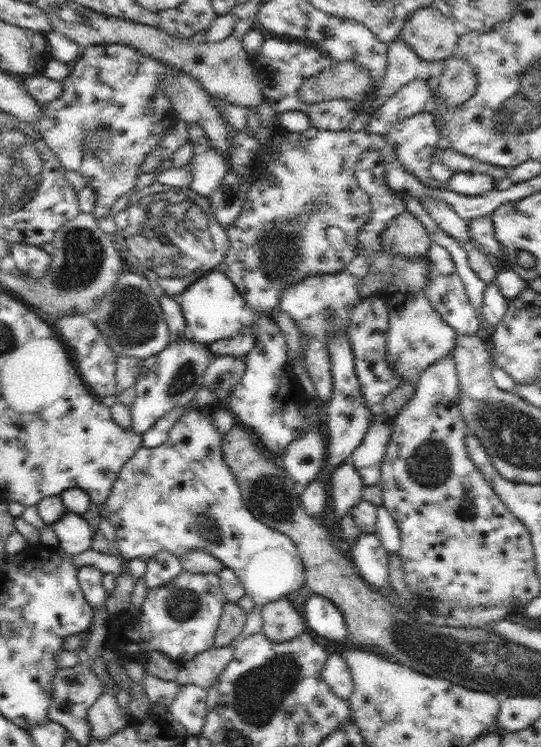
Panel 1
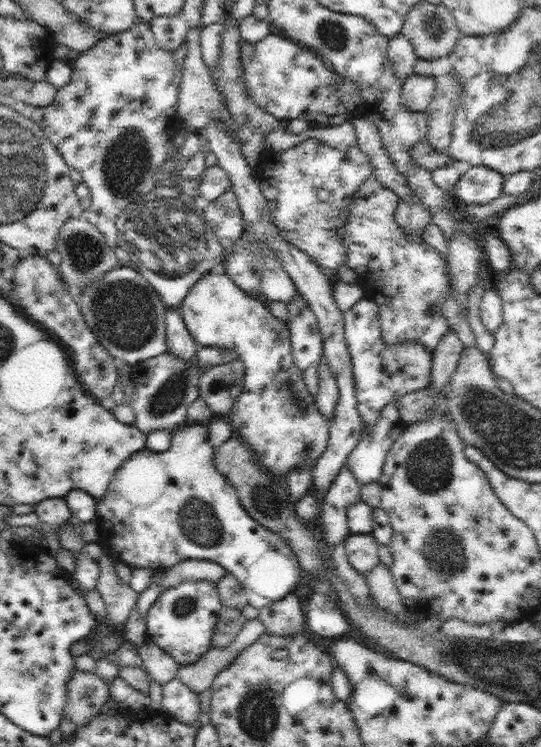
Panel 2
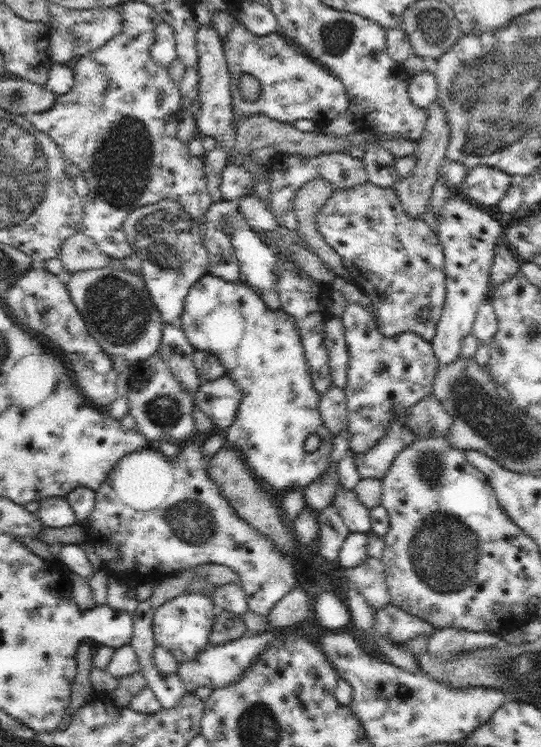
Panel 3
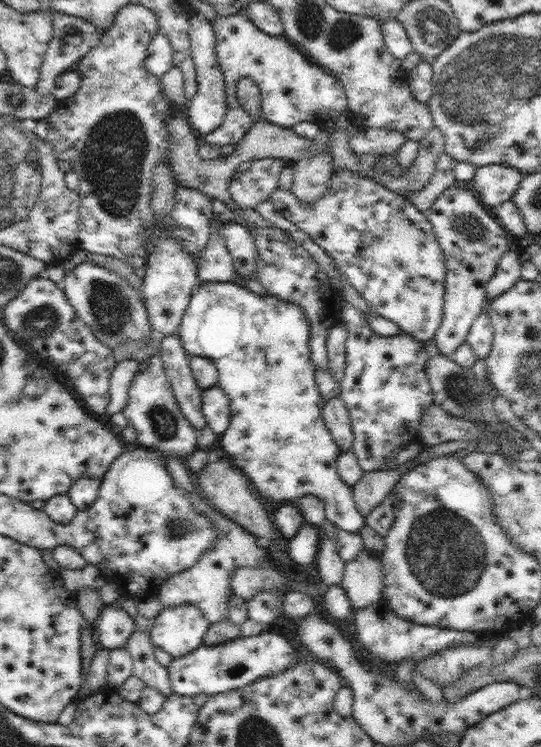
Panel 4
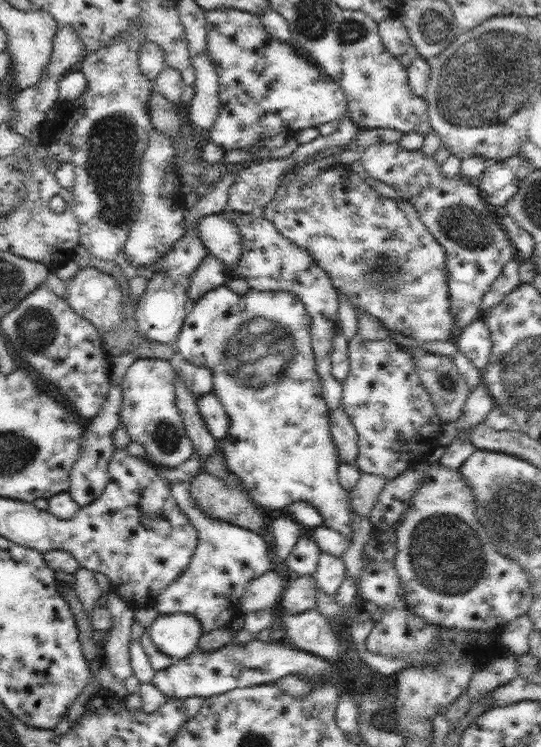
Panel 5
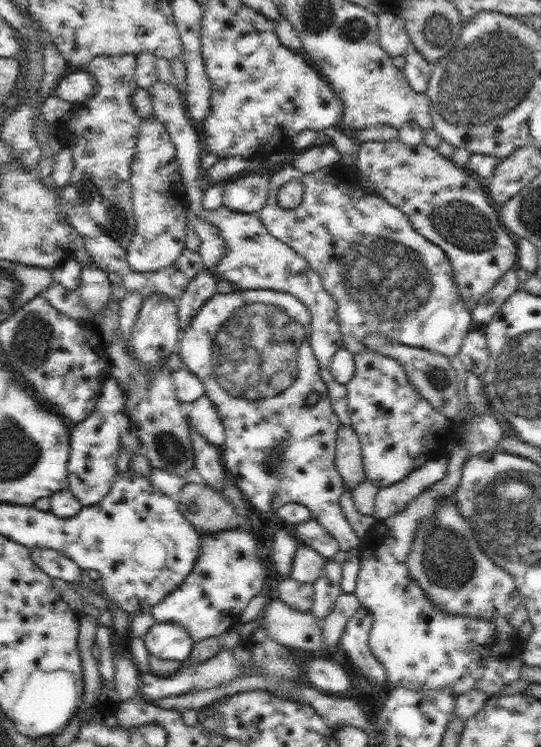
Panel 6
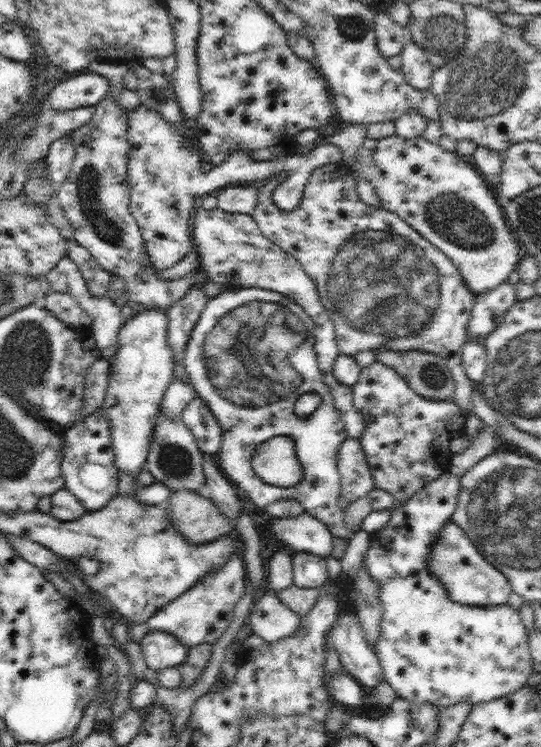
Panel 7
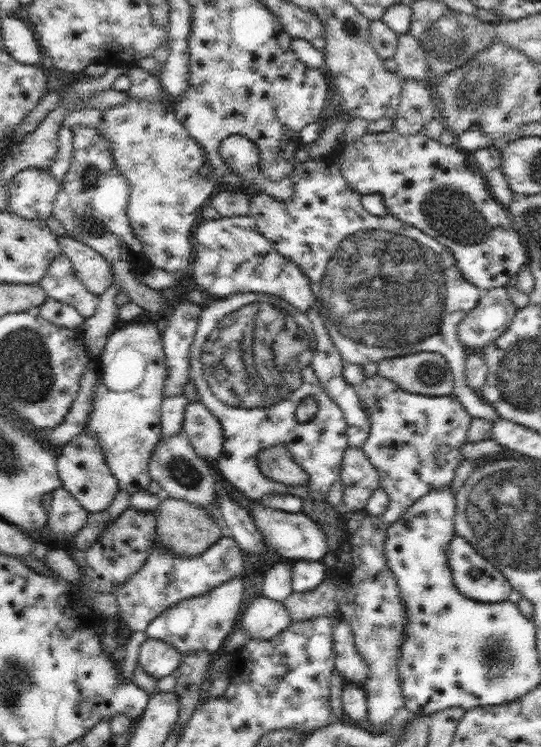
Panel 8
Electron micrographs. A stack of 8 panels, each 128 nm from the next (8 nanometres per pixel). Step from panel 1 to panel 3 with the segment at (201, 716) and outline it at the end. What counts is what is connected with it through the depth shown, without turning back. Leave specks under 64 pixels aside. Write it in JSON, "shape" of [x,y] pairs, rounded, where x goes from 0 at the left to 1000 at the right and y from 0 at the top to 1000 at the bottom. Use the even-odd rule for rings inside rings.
{"shape":[[[275,802],[255,806],[255,813],[244,822],[246,850],[237,863],[250,870],[259,901],[268,908],[272,920],[288,930],[298,948],[318,948],[336,937],[348,924],[327,900],[298,901],[287,893],[285,869],[290,859],[283,850],[285,822]]]}

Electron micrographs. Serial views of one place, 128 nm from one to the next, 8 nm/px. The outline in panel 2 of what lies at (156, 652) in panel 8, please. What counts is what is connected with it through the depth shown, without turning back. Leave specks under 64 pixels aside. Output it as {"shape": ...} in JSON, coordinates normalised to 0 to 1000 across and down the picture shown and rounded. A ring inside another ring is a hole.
{"shape":[[[386,776],[338,778],[296,794],[285,813],[270,823],[268,854],[301,866],[331,890],[362,886],[392,866],[392,853],[410,817],[397,780]]]}

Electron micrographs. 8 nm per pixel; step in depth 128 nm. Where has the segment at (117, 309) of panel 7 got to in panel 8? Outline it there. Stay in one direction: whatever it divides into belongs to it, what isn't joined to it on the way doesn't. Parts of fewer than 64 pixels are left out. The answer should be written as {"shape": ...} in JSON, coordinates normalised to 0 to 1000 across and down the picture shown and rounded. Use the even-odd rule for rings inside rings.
{"shape":[[[126,340],[107,341],[87,363],[72,380],[89,398],[131,407],[159,426],[177,418],[181,395],[170,394],[148,376]]]}

